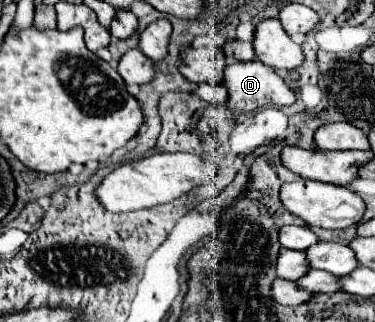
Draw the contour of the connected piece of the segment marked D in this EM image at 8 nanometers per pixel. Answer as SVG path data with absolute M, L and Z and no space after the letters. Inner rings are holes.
M254 59L254 61L248 61L248 63L242 63L242 61L236 61L232 65L226 67L224 71L224 85L230 93L230 99L228 99L228 107L232 113L250 113L250 111L256 111L264 105L276 105L276 107L286 107L286 105L292 105L296 101L296 95L294 91L274 73L272 67L264 65L262 61Z

